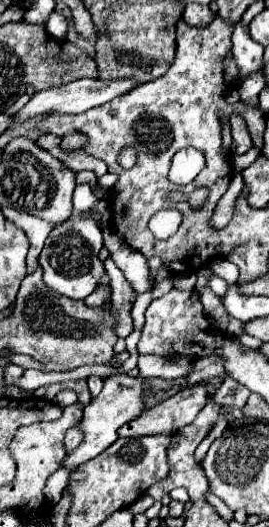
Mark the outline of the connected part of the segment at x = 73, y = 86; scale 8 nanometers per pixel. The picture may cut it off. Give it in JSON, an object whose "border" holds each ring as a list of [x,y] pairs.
{"border":[[[88,77],[76,79],[76,81],[72,81],[68,85],[60,85],[56,89],[38,91],[34,97],[30,97],[30,101],[24,105],[24,109],[16,113],[16,121],[22,121],[22,119],[34,117],[34,115],[52,113],[52,111],[68,113],[68,115],[78,115],[78,113],[84,113],[84,111],[88,111],[92,107],[98,107],[102,103],[108,103],[114,97],[120,97],[124,93],[130,93],[134,87],[138,87],[138,81],[132,81],[132,77],[126,77],[124,81],[104,81],[104,79],[88,79]]]}

